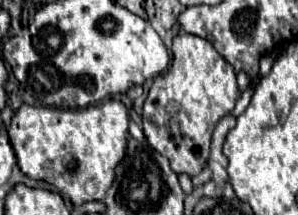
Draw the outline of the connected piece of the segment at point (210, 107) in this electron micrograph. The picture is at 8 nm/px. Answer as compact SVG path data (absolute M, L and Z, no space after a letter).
M179 33L173 39L171 67L153 79L143 105L143 133L153 149L171 161L175 173L199 175L209 159L211 133L217 121L229 115L239 97L233 67L215 47L197 35Z

